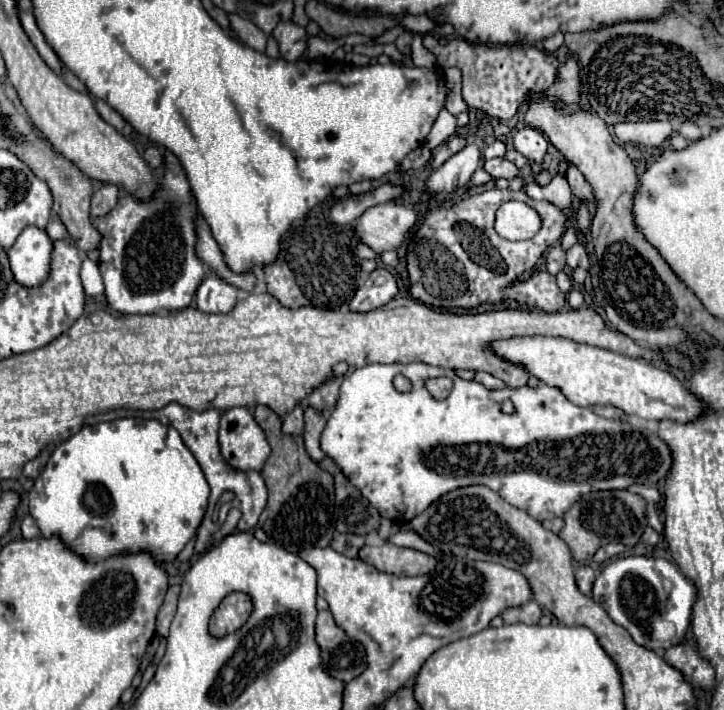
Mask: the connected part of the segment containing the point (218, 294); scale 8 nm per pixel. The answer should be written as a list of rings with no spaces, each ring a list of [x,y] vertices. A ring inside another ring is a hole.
[[[209,276],[201,282],[197,288],[197,298],[195,298],[199,310],[203,312],[231,312],[235,302],[237,302],[237,290],[225,282],[221,282],[217,276]]]

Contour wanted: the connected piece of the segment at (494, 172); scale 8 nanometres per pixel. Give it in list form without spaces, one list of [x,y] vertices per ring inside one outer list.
[[[493,158],[493,160],[485,160],[483,170],[493,176],[493,178],[515,178],[517,176],[517,168],[513,162],[505,160],[505,158]]]

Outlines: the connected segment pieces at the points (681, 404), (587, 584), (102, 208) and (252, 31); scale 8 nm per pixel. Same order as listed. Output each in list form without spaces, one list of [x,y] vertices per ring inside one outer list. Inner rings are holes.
[[[519,336],[491,342],[491,350],[511,364],[523,366],[529,376],[539,378],[543,384],[559,388],[567,400],[577,406],[617,406],[629,416],[645,420],[677,420],[691,422],[703,412],[703,404],[669,372],[651,366],[645,360],[629,358],[605,348],[579,344],[569,338],[549,336]]]
[[[581,566],[575,570],[575,580],[577,580],[579,590],[589,596],[593,588],[593,580],[595,580],[595,570],[591,566]]]
[[[113,184],[101,186],[93,198],[91,198],[91,216],[107,216],[113,210],[113,204],[117,204],[119,188]]]
[[[229,14],[229,20],[231,20],[231,30],[241,38],[241,42],[245,42],[257,52],[265,52],[265,34],[249,18]]]

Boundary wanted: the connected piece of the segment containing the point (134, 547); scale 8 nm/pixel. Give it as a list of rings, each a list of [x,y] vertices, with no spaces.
[[[121,418],[85,426],[53,450],[45,470],[29,490],[29,514],[37,522],[43,538],[59,536],[71,552],[87,562],[149,552],[157,564],[165,564],[175,560],[197,534],[207,500],[209,484],[173,426],[163,426],[159,420]]]

